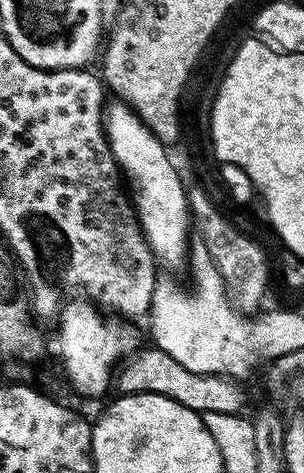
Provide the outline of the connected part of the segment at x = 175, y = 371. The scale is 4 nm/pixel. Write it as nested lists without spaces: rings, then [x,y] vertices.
[[[140,347],[118,366],[117,376],[113,381],[114,388],[120,394],[152,393],[165,395],[181,407],[189,407],[189,411],[202,415],[205,412],[216,412],[220,415],[237,416],[244,412],[247,405],[247,393],[234,377],[221,377],[218,373],[198,373],[181,367],[173,355],[165,355],[165,351],[154,347]]]

